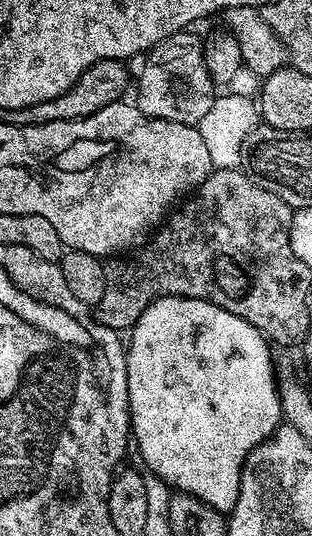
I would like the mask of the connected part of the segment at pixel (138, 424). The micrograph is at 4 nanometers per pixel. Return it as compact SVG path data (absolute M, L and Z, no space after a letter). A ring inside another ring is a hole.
M157 298L150 304L149 307L143 312L143 316L139 316L139 320L133 325L133 329L127 338L127 353L125 356L125 363L127 364L127 396L129 397L129 424L131 427L131 438L135 443L135 450L142 454L143 460L146 462L147 468L155 474L155 476L162 478L166 486L176 489L183 494L193 493L199 500L207 503L209 506L214 506L216 510L228 512L233 509L237 493L239 492L239 480L241 479L241 469L245 463L245 457L256 448L256 446L264 442L265 439L277 431L278 426L282 425L283 419L281 416L281 401L277 395L277 376L275 373L275 357L273 358L274 351L271 349L270 343L263 335L251 324L247 324L247 320L243 320L239 316L235 316L231 312L227 312L222 306L217 306L214 302L208 302L202 298Z

